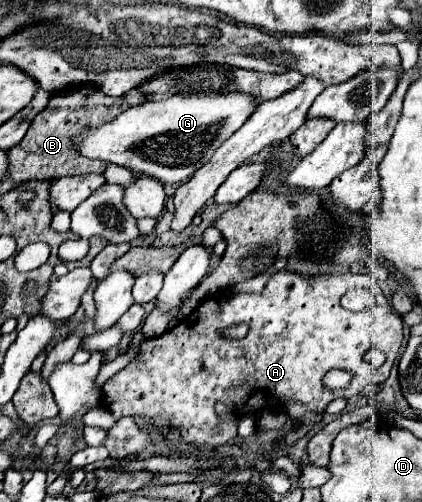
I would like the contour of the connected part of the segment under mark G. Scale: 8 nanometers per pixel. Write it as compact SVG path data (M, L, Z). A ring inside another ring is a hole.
M243 92L171 96L159 102L149 100L125 110L101 128L85 130L75 142L79 152L87 158L115 162L133 172L157 178L163 184L179 184L193 176L215 150L247 122L257 106L255 96L243 96Z

